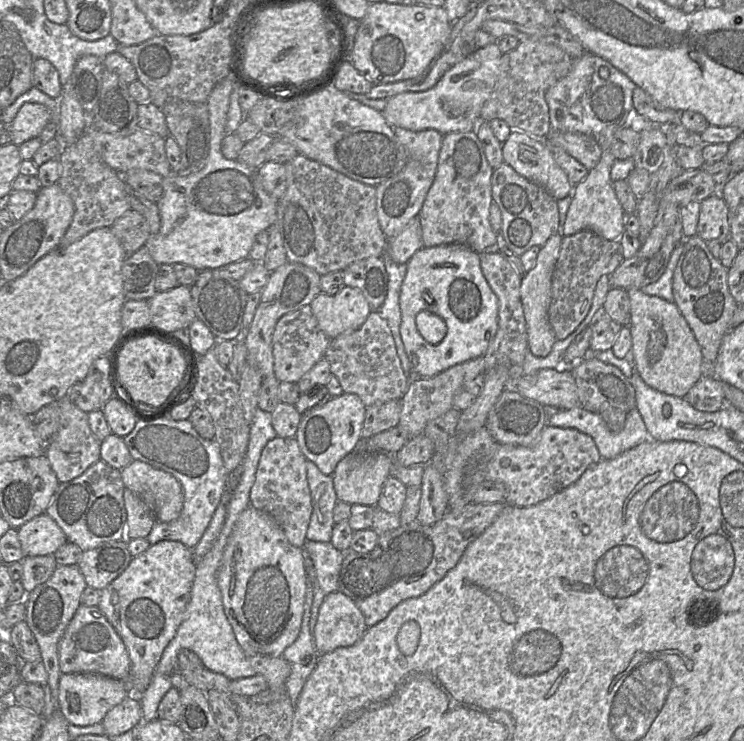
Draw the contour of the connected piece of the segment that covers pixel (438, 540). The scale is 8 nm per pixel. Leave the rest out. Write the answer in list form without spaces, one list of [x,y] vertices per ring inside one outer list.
[[[503,502],[468,503],[462,508],[448,508],[442,519],[433,525],[422,525],[418,520],[414,520],[379,535],[375,548],[370,552],[359,553],[351,549],[342,551],[343,560],[338,577],[338,591],[354,602],[363,614],[367,627],[379,623],[400,602],[421,596],[454,568],[467,546],[494,522],[506,505]]]

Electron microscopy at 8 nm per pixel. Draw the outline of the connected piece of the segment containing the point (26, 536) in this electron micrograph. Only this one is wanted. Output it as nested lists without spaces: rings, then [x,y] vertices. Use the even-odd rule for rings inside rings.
[[[43,513],[17,529],[25,557],[53,555],[68,540],[60,526]]]

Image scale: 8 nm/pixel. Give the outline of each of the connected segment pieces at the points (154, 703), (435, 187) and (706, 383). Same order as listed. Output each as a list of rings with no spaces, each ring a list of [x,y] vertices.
[[[208,565],[207,574],[202,576],[196,571],[190,599],[176,635],[163,651],[148,688],[141,695],[136,695],[142,709],[142,722],[157,719],[159,703],[166,692],[172,688],[172,674],[178,671],[178,653],[181,649],[194,652],[205,668],[226,676],[230,681],[257,675],[249,662],[249,656],[244,653],[236,640],[226,617],[222,594],[217,584],[218,568],[219,566]]]
[[[475,130],[451,132],[443,136],[435,179],[418,214],[422,228],[423,247],[457,243],[466,245],[481,254],[484,253],[486,247],[497,243],[496,233],[489,219],[490,205],[493,201],[493,170]]]
[[[702,376],[683,398],[705,412],[717,412],[726,404],[722,381],[717,377]]]

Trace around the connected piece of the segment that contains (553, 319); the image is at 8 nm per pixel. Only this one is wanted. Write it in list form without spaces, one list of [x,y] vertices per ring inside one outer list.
[[[582,230],[571,236],[563,236],[561,250],[552,277],[549,321],[557,340],[564,340],[588,314],[598,280],[602,275],[612,274],[625,260],[618,240],[607,240],[589,231]]]

